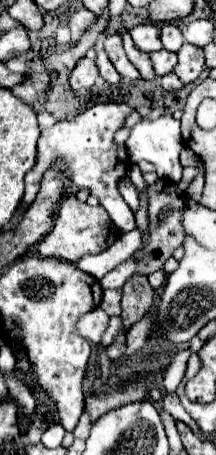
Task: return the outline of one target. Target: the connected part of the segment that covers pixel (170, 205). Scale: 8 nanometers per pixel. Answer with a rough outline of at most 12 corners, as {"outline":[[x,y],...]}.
{"outline":[[159,178],[145,188],[149,244],[139,262],[101,278],[121,288],[133,272],[153,274],[185,240],[185,192]]}

